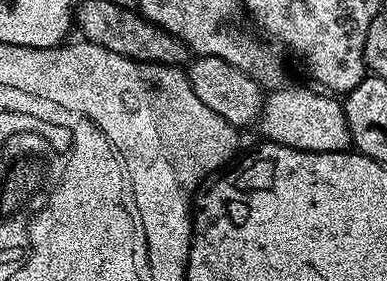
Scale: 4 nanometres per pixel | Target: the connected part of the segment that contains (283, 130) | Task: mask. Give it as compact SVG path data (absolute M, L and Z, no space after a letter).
M281 86L264 97L255 128L271 144L282 144L304 152L344 152L353 143L351 130L345 117L345 105L329 94L316 96L303 88Z

